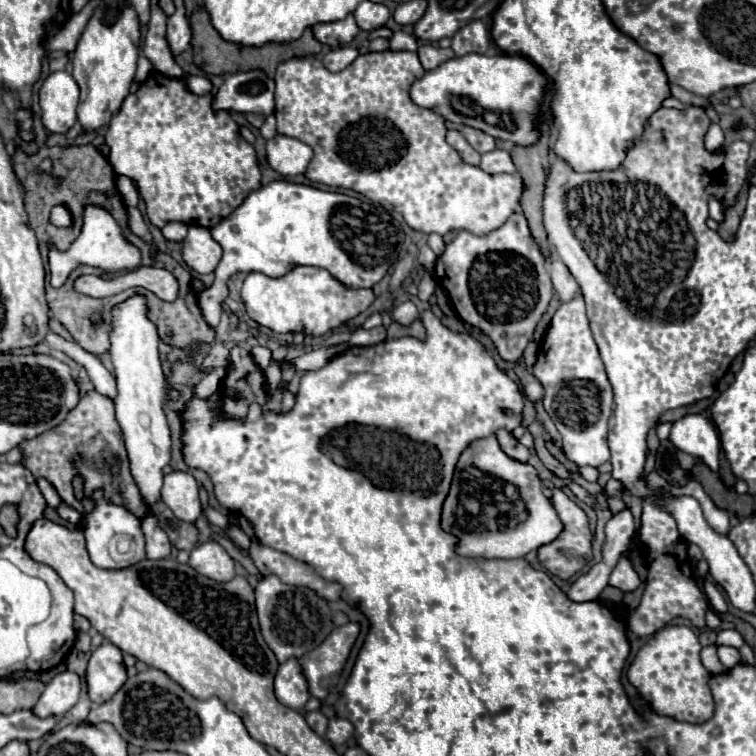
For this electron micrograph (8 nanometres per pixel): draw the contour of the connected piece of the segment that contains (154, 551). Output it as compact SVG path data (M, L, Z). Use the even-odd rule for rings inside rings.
M146 516L142 520L142 532L146 538L146 558L148 560L162 560L170 556L172 544L166 532L156 524L156 516Z

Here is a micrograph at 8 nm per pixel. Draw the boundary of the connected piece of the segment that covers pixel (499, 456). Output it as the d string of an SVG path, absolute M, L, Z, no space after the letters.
M494 434L474 440L458 458L452 488L442 510L442 528L460 540L456 552L468 558L522 558L528 552L554 542L564 530L554 506L542 492L536 468L506 456Z

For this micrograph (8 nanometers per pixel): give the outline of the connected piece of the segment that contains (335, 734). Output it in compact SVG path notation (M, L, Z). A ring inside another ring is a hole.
M338 716L330 718L326 740L332 742L332 745L340 745L348 742L352 738L352 734L354 734L354 726L350 720L338 718Z

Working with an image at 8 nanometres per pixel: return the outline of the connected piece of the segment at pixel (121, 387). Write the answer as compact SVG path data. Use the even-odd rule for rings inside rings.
M132 294L124 302L112 308L110 322L110 360L114 364L114 378L118 386L116 404L116 420L122 428L132 476L146 500L146 504L154 504L160 500L162 488L162 466L170 462L170 430L166 424L166 416L162 410L164 404L164 372L158 356L158 330L154 322L148 318L146 296Z

